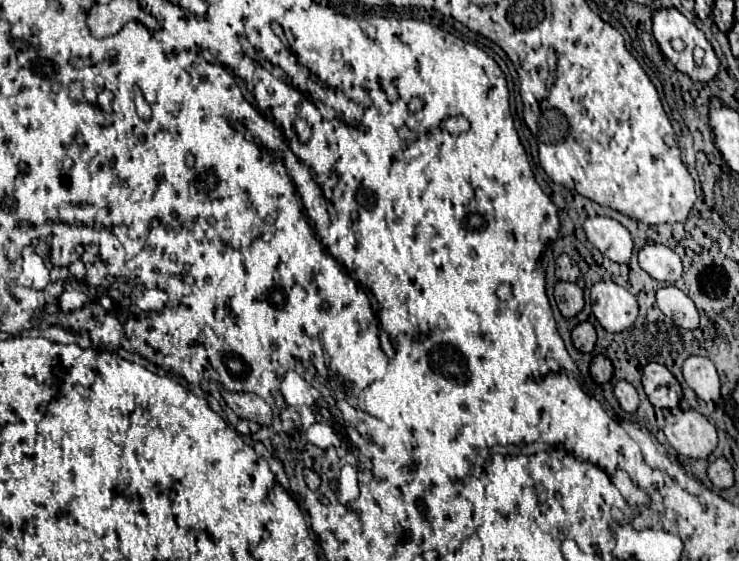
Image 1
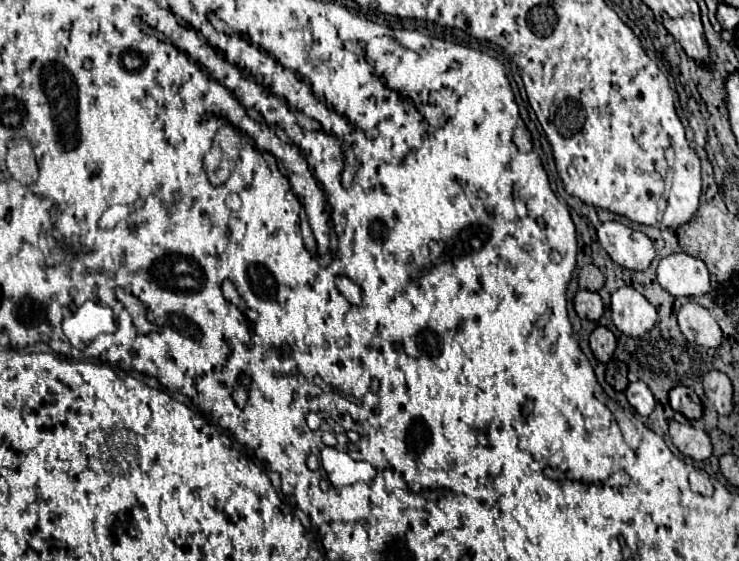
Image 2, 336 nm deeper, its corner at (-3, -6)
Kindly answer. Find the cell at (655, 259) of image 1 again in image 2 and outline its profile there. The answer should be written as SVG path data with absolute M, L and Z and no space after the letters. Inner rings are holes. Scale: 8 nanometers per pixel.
M687 253L663 257L657 267L657 281L675 297L701 297L711 289L705 263Z

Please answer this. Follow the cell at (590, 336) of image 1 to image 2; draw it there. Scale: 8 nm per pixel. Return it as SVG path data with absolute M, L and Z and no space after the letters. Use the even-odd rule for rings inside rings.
M595 327L589 337L589 345L591 345L591 351L597 357L597 361L607 363L615 351L617 341L615 341L615 335L607 327Z

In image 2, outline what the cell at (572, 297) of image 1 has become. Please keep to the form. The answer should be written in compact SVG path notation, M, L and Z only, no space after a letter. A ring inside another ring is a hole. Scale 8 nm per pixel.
M579 291L573 299L573 307L581 319L597 321L603 315L603 301L599 301L599 295L591 291Z

